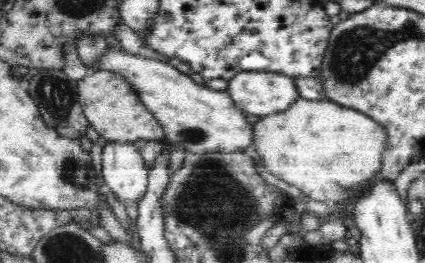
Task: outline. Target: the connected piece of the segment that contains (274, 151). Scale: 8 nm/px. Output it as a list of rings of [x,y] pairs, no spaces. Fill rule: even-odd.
[[[297,99],[293,107],[289,107],[287,111],[279,112],[278,114],[273,114],[270,116],[261,117],[257,123],[254,124],[255,130],[255,149],[260,154],[261,159],[263,159],[264,167],[271,172],[274,176],[279,179],[285,180],[291,185],[298,187],[305,196],[311,198],[315,201],[320,202],[333,202],[333,203],[348,203],[353,204],[357,199],[363,199],[367,197],[370,191],[370,187],[374,186],[377,182],[377,177],[381,177],[383,167],[385,167],[385,155],[387,155],[387,150],[390,148],[389,134],[387,133],[387,128],[379,123],[378,119],[367,115],[365,111],[357,111],[351,107],[344,107],[338,105],[336,102],[329,101],[310,101],[309,99]]]

